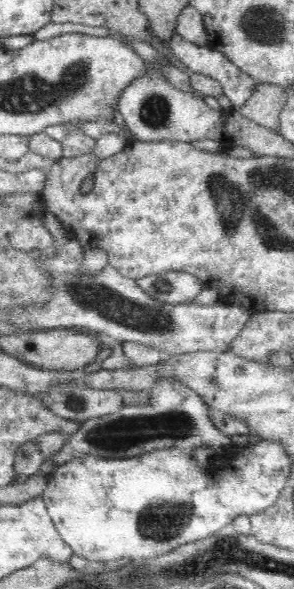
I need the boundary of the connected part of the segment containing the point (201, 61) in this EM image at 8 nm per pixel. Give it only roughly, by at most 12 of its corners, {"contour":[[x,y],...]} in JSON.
{"contour":[[177,30],[171,53],[189,70],[216,79],[234,109],[258,86],[225,54],[189,43]]}

